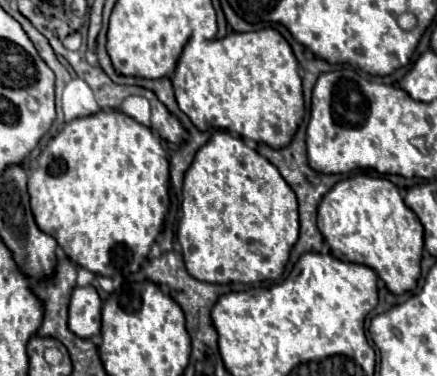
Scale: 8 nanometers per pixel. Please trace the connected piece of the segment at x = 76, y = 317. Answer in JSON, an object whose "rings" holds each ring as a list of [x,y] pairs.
{"rings":[[[92,285],[76,287],[72,293],[70,311],[68,311],[70,331],[84,339],[98,335],[100,333],[100,309],[102,309],[102,299]]]}

